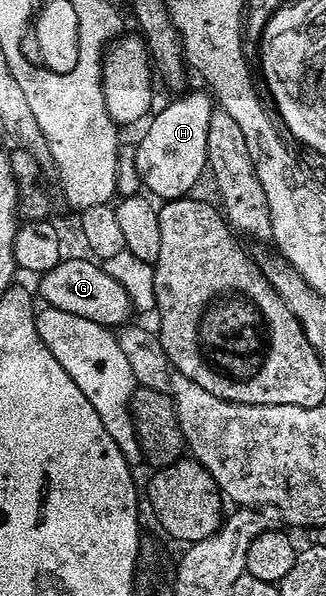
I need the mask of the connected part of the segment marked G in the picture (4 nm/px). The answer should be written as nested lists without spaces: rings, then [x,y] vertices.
[[[68,258],[53,269],[46,270],[40,277],[40,299],[42,296],[50,308],[67,310],[67,314],[79,314],[79,318],[91,318],[91,322],[106,326],[124,325],[130,319],[129,312],[131,313],[127,290],[123,290],[123,286],[119,286],[119,282],[115,282],[115,278],[111,278],[111,274],[107,274],[100,263],[89,260]]]

